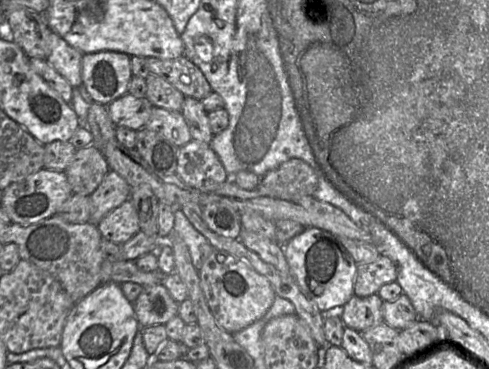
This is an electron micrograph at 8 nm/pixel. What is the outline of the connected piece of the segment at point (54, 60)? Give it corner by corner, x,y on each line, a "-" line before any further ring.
51,33
51,52
46,61
63,76
73,88
82,85
81,60
83,54
70,46
58,34

